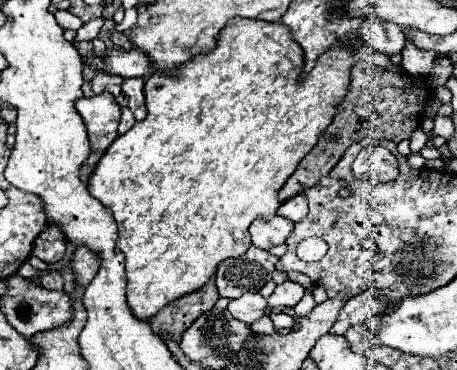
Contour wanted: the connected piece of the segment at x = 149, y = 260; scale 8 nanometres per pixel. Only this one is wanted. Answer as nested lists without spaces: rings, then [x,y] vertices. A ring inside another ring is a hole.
[[[232,18],[228,22],[228,26],[224,26],[220,38],[218,38],[218,46],[206,54],[206,56],[198,56],[192,62],[184,64],[180,68],[180,76],[162,76],[162,74],[154,74],[146,80],[144,86],[144,94],[146,94],[146,106],[148,106],[148,116],[142,122],[136,122],[126,134],[118,136],[116,142],[106,150],[106,154],[102,156],[102,160],[98,162],[92,178],[90,178],[90,194],[96,200],[102,200],[102,204],[106,208],[112,210],[116,222],[118,222],[118,242],[116,242],[116,250],[124,252],[126,256],[126,276],[128,276],[128,304],[132,308],[132,312],[136,316],[140,316],[142,320],[152,318],[154,314],[158,314],[164,306],[168,306],[170,302],[174,302],[176,298],[190,294],[198,288],[202,288],[210,276],[216,272],[218,264],[226,258],[238,258],[240,254],[244,254],[244,250],[248,250],[252,246],[250,242],[250,234],[248,228],[256,218],[268,220],[276,214],[278,210],[278,192],[284,186],[284,182],[288,180],[288,176],[296,170],[296,166],[300,164],[300,160],[316,146],[316,142],[320,140],[320,136],[324,134],[326,126],[330,126],[334,114],[336,114],[336,106],[340,104],[340,100],[348,94],[348,84],[350,84],[350,70],[356,62],[360,60],[368,60],[372,64],[378,66],[390,66],[390,58],[386,54],[380,54],[376,50],[372,50],[372,46],[364,44],[364,46],[348,46],[344,40],[340,40],[338,44],[332,46],[332,50],[324,52],[318,60],[316,60],[316,68],[310,70],[306,74],[306,78],[302,80],[302,68],[304,68],[304,52],[300,48],[300,44],[296,44],[296,40],[292,38],[290,30],[286,26],[282,26],[280,22],[264,22],[264,20],[250,20],[250,18]]]

